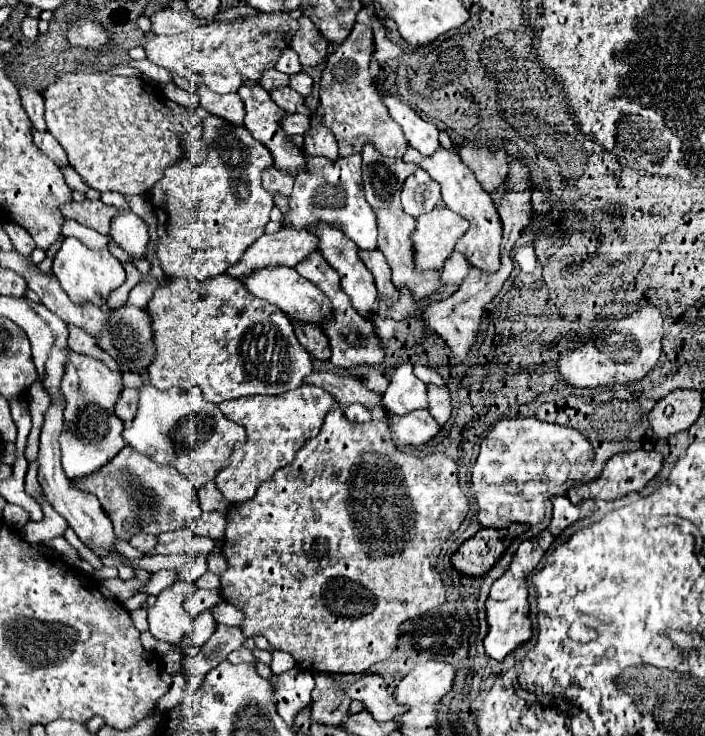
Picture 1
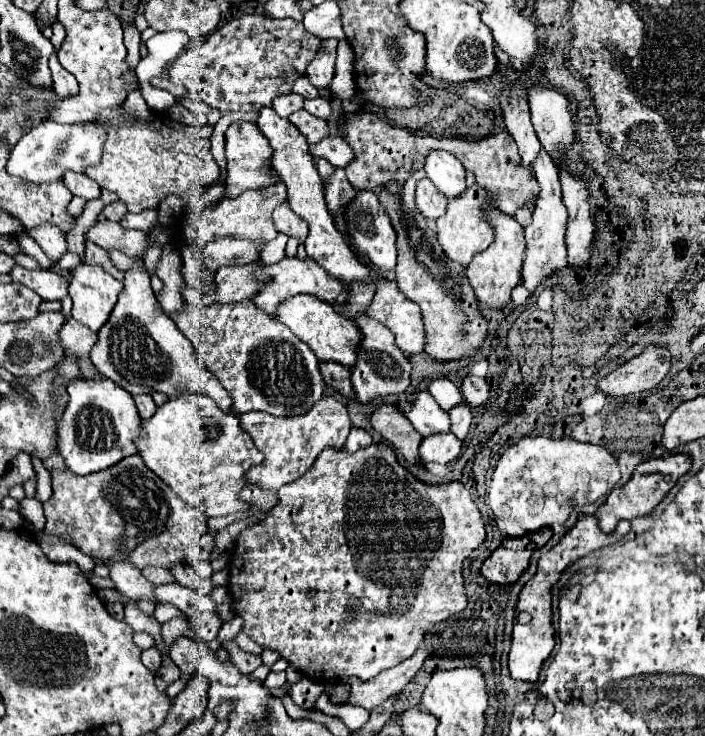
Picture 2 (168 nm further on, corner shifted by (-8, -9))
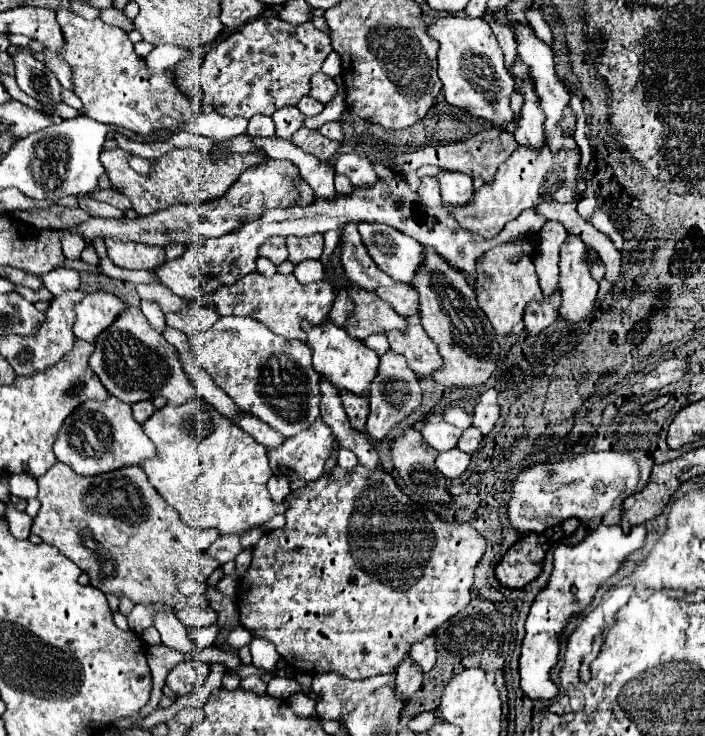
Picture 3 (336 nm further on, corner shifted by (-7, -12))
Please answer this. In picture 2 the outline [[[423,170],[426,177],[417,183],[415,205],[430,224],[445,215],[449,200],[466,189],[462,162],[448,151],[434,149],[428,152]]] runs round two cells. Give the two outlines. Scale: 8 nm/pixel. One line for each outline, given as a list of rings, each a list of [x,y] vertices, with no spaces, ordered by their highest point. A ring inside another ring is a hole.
[[[430,150],[425,159],[423,170],[428,179],[432,180],[449,200],[467,189],[464,166],[456,156],[452,156],[452,153],[448,151]]]
[[[427,176],[417,183],[415,205],[428,223],[433,224],[439,217],[445,215],[448,202],[449,199]]]

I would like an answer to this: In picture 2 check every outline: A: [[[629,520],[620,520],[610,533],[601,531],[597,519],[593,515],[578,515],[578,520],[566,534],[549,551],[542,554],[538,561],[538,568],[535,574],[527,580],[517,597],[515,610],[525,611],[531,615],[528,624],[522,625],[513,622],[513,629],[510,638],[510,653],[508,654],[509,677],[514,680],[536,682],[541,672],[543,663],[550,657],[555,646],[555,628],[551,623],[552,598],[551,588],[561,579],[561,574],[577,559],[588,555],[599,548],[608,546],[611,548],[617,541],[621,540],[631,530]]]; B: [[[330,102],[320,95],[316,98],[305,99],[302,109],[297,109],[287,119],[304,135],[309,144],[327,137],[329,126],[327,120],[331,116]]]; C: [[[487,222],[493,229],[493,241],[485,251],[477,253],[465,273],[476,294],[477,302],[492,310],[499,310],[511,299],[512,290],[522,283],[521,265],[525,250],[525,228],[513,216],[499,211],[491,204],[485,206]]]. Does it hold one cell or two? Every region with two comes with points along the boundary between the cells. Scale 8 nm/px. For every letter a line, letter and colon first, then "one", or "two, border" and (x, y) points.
A: one
B: two, border (302, 108), (305, 108), (314, 116), (326, 120)
C: one

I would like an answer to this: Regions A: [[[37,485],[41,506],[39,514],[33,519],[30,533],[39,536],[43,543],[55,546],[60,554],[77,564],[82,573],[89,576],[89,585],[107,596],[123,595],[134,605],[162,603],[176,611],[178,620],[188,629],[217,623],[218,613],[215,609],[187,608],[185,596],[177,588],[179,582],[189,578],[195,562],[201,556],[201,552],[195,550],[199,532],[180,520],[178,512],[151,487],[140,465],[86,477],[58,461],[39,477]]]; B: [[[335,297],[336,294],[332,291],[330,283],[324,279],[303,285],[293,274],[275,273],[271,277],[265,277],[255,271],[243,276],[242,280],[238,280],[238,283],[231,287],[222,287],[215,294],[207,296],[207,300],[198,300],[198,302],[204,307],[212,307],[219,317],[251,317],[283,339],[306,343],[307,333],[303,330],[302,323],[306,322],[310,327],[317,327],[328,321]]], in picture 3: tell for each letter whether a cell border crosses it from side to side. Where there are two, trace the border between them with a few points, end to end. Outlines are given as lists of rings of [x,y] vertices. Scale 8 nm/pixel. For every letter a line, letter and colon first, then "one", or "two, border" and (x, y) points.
A: one
B: one

